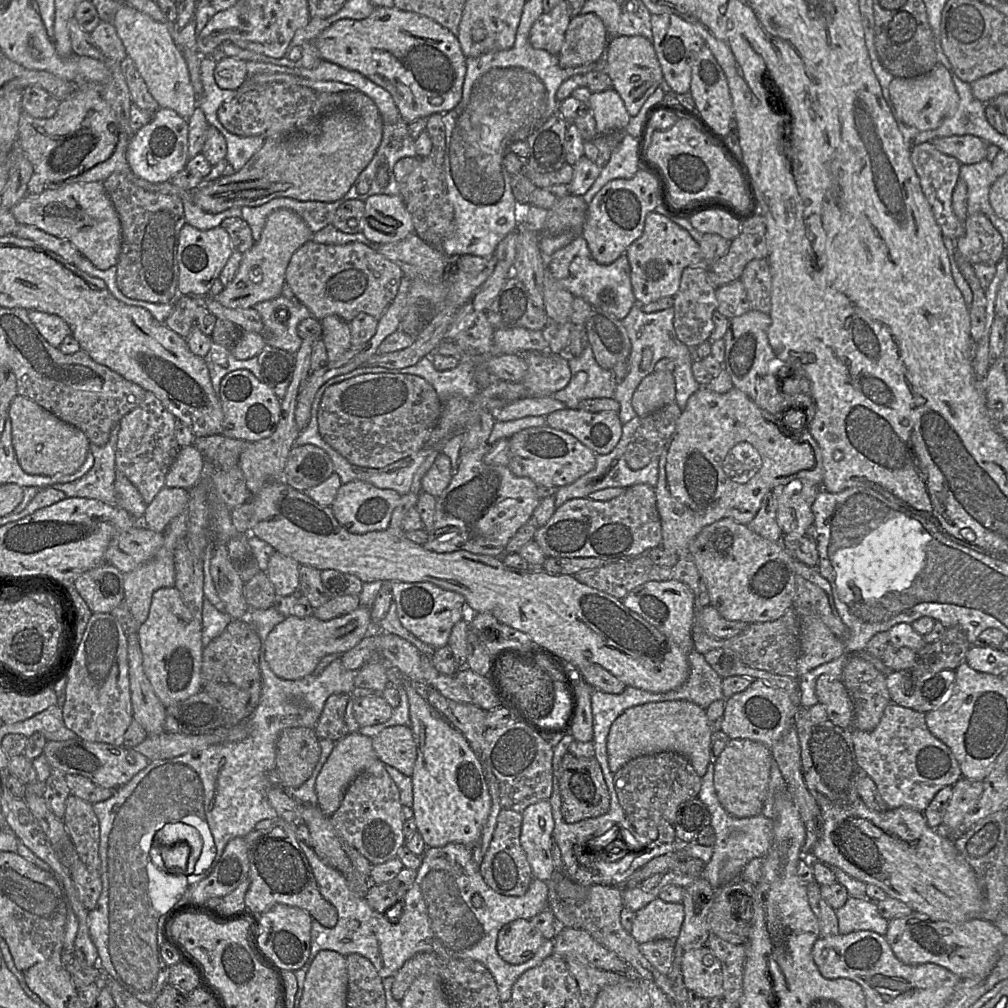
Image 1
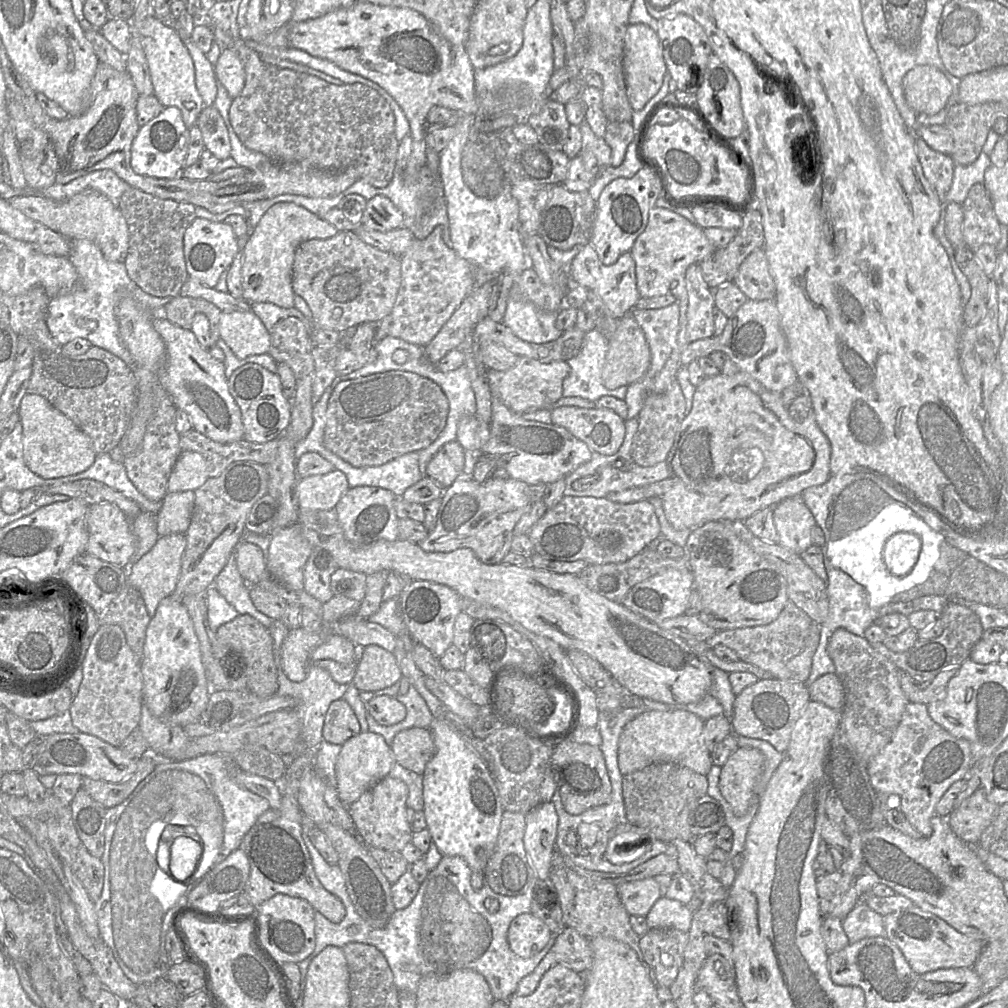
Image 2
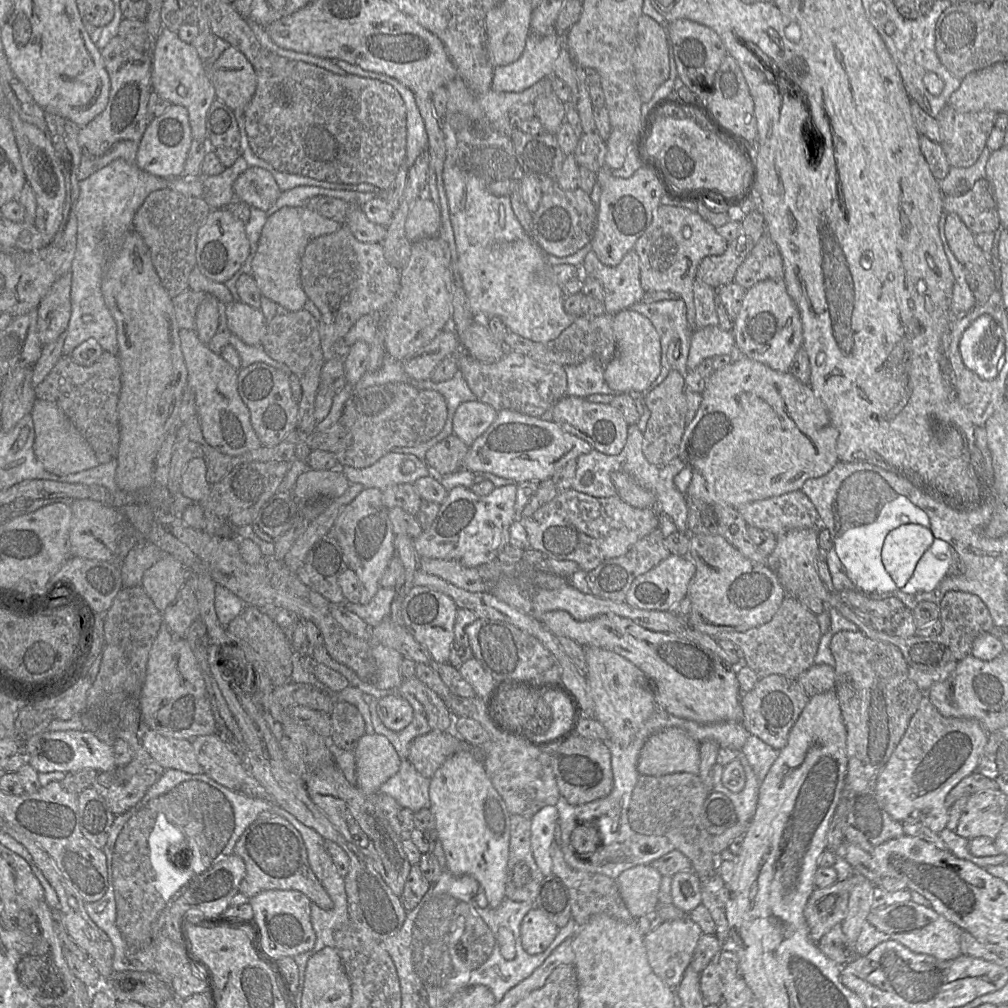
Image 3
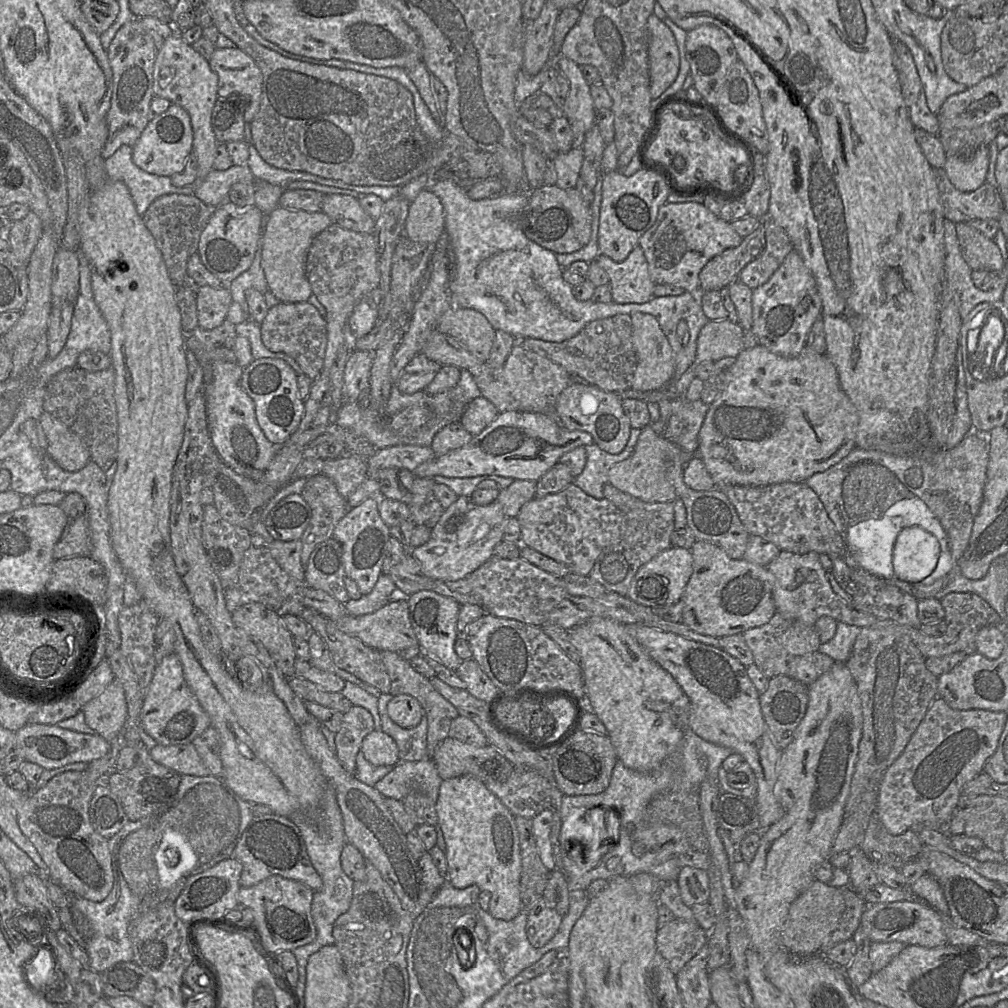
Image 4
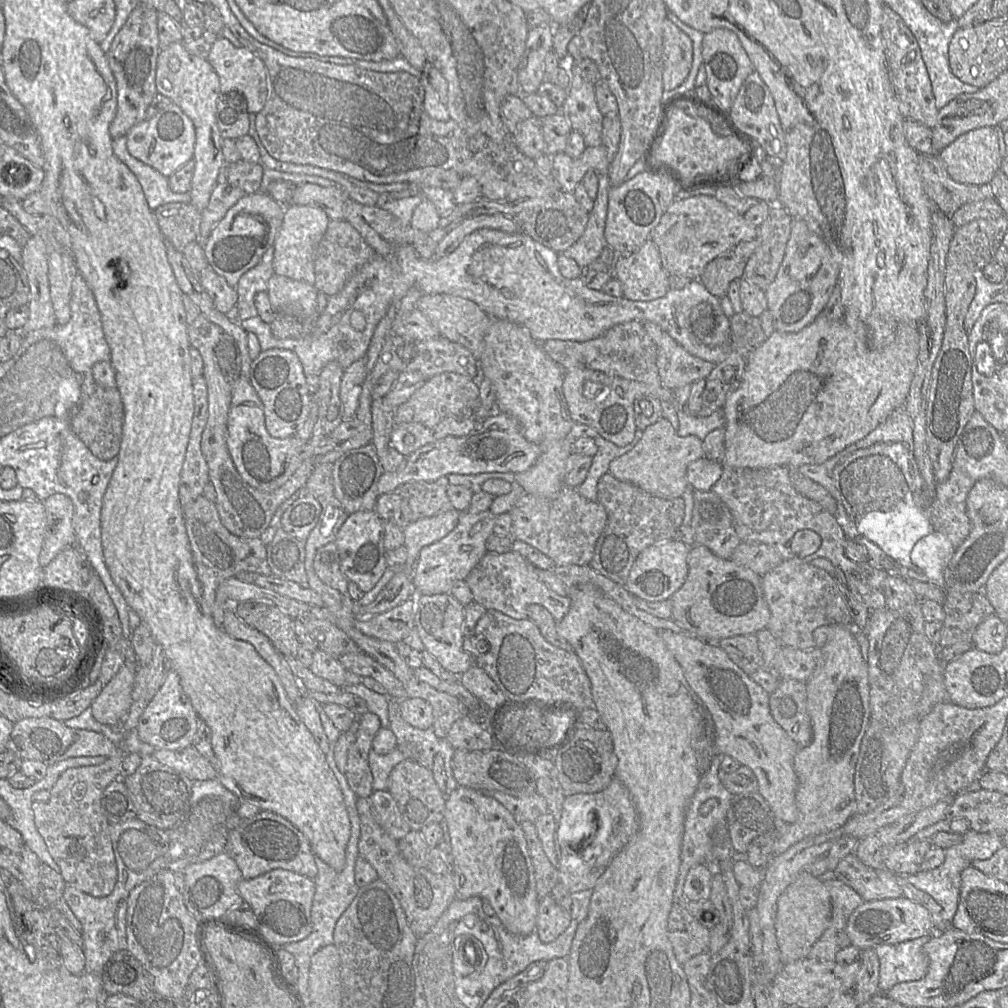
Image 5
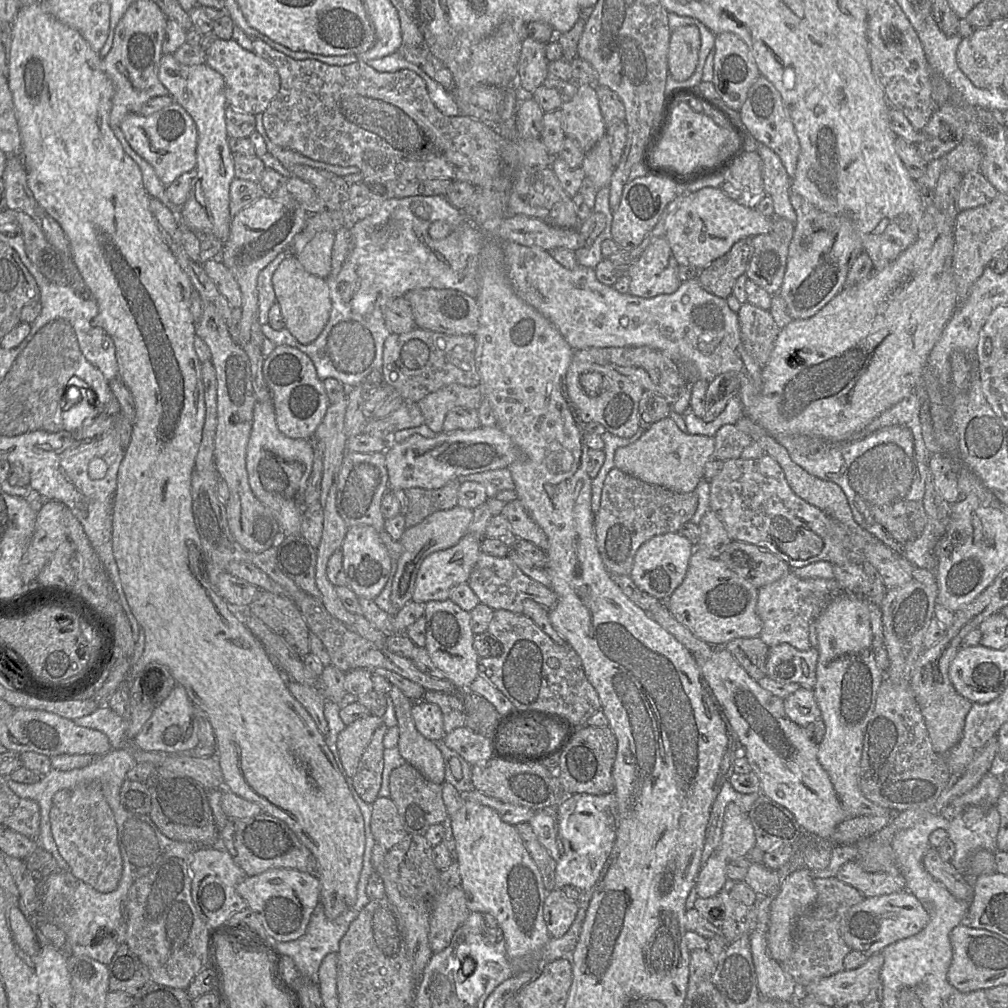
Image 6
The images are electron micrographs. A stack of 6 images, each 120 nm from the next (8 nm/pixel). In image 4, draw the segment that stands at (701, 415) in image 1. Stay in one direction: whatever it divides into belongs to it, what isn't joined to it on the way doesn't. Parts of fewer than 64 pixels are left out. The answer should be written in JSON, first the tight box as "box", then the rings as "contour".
{"box":[693,344,858,488],"contour":[[[758,344],[752,348],[743,349],[736,357],[735,363],[730,368],[728,386],[709,405],[698,434],[698,450],[693,456],[699,456],[703,460],[707,471],[716,484],[715,488],[726,485],[766,486],[784,482],[805,482],[813,474],[823,472],[841,461],[855,447],[858,422],[857,409],[841,388],[837,369],[826,354],[820,354],[805,345],[799,355],[786,358]]]}

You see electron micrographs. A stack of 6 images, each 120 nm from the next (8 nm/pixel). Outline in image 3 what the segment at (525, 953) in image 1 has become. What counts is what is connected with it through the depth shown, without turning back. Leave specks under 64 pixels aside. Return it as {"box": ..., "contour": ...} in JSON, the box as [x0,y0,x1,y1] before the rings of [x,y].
{"box":[520,907,558,955],"contour":[[[533,907],[520,926],[521,943],[530,955],[543,952],[555,938],[558,928],[540,909]]]}

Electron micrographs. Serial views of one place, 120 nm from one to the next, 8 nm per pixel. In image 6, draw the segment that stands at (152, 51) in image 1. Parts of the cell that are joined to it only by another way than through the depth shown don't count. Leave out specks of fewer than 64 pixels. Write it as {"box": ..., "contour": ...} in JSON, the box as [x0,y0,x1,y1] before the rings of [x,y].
{"box":[158,54,235,244],"contour":[[[163,54],[158,70],[159,81],[167,88],[174,102],[181,105],[192,117],[197,129],[196,147],[196,176],[192,180],[191,189],[186,202],[178,210],[179,223],[197,234],[212,234],[222,244],[226,242],[230,232],[232,216],[229,209],[229,189],[235,178],[234,161],[228,145],[228,134],[225,122],[225,108],[228,105],[225,97],[225,82],[220,73],[211,68],[207,63],[198,65],[183,65],[176,61],[173,54]]]}

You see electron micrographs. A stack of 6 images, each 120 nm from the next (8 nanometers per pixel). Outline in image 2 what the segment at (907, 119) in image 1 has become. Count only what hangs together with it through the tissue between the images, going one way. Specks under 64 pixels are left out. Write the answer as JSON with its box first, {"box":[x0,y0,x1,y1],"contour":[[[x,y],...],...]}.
{"box":[903,65,952,115],"contour":[[[932,65],[916,66],[903,78],[903,92],[908,106],[916,113],[935,115],[952,93],[947,77]]]}

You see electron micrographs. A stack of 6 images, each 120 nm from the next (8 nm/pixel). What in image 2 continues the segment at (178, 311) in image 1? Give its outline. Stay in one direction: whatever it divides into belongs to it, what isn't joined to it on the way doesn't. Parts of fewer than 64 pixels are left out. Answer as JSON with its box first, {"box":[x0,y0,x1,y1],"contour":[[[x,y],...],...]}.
{"box":[161,296,222,332],"contour":[[[175,296],[164,306],[161,314],[181,328],[190,329],[196,313],[203,313],[209,320],[210,330],[216,332],[222,311],[202,298]]]}

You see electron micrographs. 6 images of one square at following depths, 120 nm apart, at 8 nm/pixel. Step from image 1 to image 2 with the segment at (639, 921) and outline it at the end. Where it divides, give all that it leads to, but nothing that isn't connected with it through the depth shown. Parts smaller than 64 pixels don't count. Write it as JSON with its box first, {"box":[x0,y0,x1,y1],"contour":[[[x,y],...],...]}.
{"box":[645,897,693,932],"contour":[[[660,897],[645,917],[650,929],[674,928],[688,932],[693,913],[689,906],[680,901]]]}

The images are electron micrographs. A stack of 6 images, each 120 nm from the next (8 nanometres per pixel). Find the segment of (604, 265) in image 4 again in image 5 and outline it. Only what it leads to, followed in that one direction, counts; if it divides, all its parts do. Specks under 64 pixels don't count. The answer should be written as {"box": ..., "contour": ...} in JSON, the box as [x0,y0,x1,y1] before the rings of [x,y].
{"box":[612,238,669,301],"contour":[[[650,238],[636,252],[617,257],[612,272],[628,300],[652,301],[669,290],[669,274],[663,269],[659,250]]]}

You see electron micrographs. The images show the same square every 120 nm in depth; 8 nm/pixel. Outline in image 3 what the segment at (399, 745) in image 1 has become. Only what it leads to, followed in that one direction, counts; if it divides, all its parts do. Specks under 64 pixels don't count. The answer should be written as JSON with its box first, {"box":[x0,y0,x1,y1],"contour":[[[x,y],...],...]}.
{"box":[407,730,475,779],"contour":[[[431,730],[411,742],[407,760],[422,776],[431,779],[447,759],[462,750],[475,748],[462,738]]]}

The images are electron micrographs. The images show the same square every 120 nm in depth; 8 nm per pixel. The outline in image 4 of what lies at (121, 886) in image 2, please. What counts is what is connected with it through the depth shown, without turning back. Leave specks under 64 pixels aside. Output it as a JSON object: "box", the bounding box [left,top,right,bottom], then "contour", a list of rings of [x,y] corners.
{"box":[71,775,253,973],"contour":[[[181,775],[176,794],[179,800],[157,817],[146,817],[137,821],[128,821],[124,827],[109,839],[112,856],[114,885],[109,895],[101,902],[72,896],[71,904],[90,922],[93,936],[87,940],[86,952],[89,956],[89,968],[102,973],[119,962],[133,961],[133,949],[129,936],[130,923],[145,912],[169,897],[169,889],[190,874],[209,869],[231,855],[241,835],[253,819],[252,804],[242,800],[227,786],[221,777]]]}

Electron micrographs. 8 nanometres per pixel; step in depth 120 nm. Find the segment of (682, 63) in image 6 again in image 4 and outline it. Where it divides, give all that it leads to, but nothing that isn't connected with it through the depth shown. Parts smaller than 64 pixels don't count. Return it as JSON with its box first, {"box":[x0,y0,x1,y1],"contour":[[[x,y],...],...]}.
{"box":[647,13,680,99],"contour":[[[654,13],[649,16],[647,27],[650,94],[657,99],[677,78],[680,54],[672,31]]]}

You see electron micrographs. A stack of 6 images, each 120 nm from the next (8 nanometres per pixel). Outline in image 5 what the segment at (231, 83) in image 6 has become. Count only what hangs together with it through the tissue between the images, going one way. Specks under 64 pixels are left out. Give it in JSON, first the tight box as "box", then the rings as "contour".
{"box":[207,36,267,114],"contour":[[[218,36],[212,44],[207,61],[214,68],[220,81],[220,93],[226,94],[231,91],[241,93],[246,100],[247,112],[257,114],[267,100],[267,69],[264,62],[245,48],[235,47],[228,39]]]}

